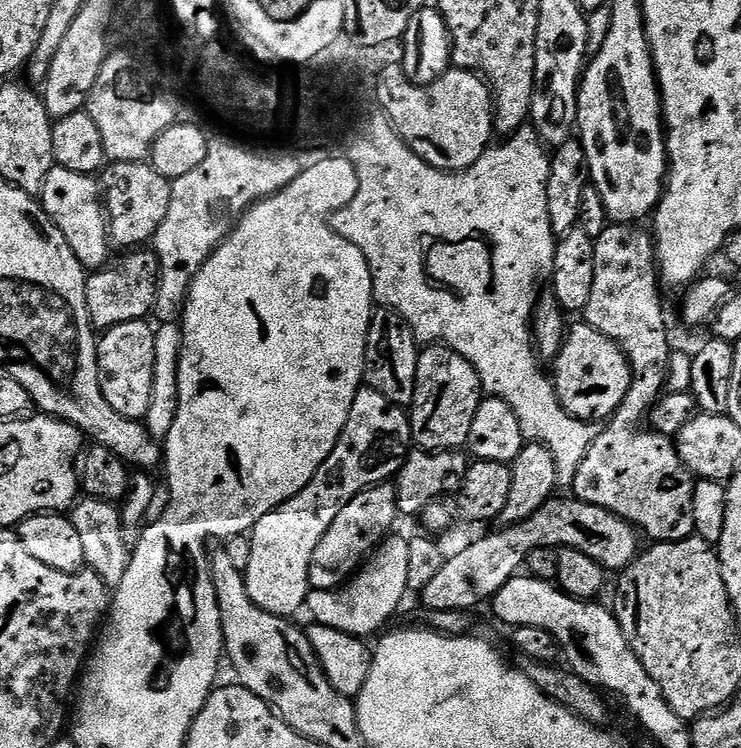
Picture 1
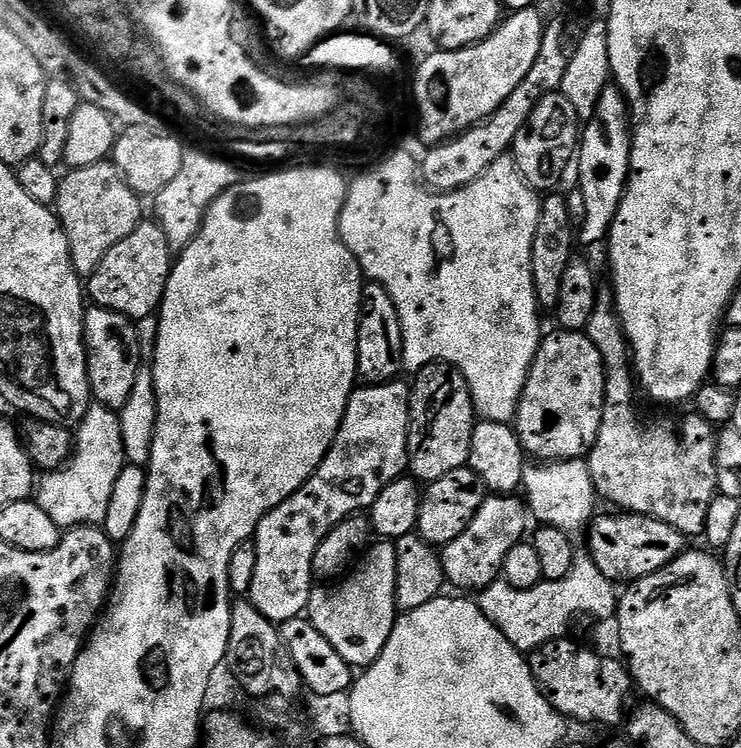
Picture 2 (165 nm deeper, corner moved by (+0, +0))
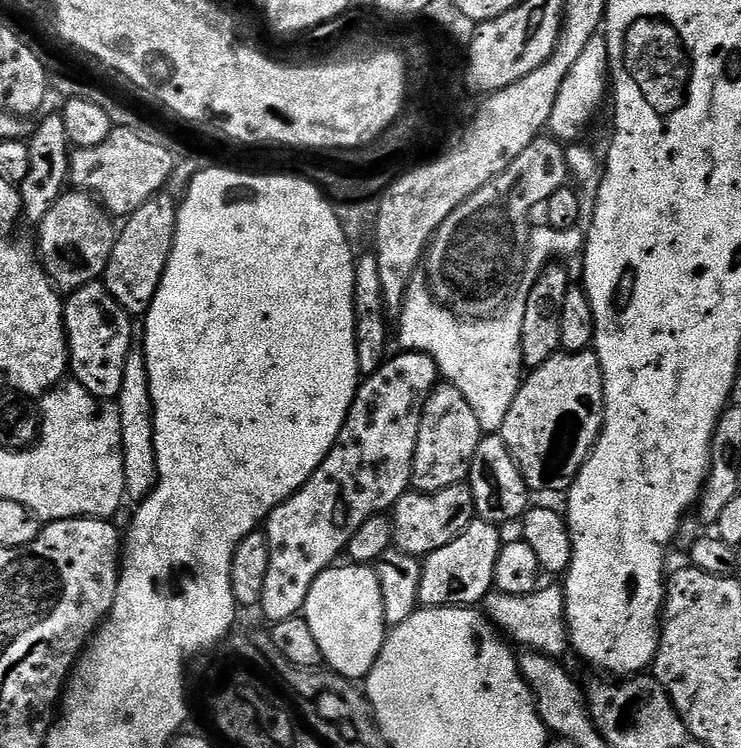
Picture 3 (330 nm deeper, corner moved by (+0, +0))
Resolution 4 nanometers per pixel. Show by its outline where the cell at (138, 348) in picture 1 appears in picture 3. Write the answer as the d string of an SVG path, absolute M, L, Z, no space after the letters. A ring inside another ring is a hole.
M103 282L87 284L64 300L64 333L68 336L68 363L71 379L99 400L115 401L122 390L122 374L132 336L133 317L106 290Z

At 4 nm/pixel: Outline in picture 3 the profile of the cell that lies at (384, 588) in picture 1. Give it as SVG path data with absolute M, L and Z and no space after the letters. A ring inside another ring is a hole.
M351 562L342 564L314 578L302 615L310 626L310 634L314 634L314 642L318 642L321 661L337 676L360 682L370 675L378 654L384 649L386 625L381 587L375 567Z

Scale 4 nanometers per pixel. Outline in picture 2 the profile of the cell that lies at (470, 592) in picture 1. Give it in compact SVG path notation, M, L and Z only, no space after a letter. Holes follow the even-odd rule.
M616 514L620 516L597 515L587 529L587 547L594 562L606 578L613 582L641 580L674 562L674 558L686 551L686 537L674 526L653 516Z

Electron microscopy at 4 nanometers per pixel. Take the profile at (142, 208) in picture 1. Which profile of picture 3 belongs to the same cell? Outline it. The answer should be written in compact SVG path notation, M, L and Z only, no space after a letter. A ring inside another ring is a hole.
M79 190L63 191L46 211L46 216L38 225L40 237L34 240L34 248L48 279L61 293L77 292L82 286L95 284L103 277L110 262L112 243L118 235L112 224L113 217L105 212L103 204L89 192Z

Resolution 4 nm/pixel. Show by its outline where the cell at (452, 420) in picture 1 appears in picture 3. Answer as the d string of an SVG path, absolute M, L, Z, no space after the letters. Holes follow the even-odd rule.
M447 382L437 383L428 395L420 419L418 442L412 463L411 487L417 492L437 492L446 486L467 481L474 450L478 450L481 435L478 418L474 418L470 402L462 398L462 390Z

